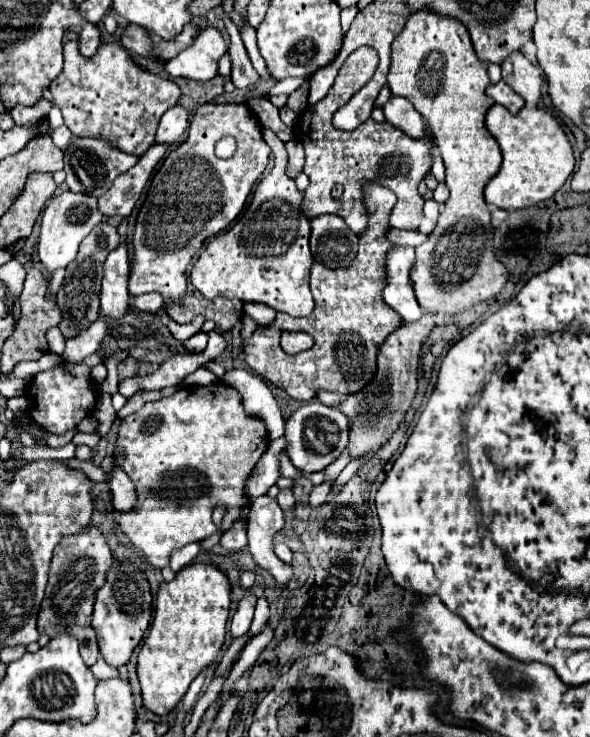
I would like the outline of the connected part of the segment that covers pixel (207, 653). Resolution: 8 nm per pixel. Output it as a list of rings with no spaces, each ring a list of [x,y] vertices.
[[[190,563],[170,583],[158,587],[154,619],[138,653],[138,679],[146,709],[156,715],[168,715],[184,697],[188,685],[214,663],[224,645],[230,603],[230,579],[212,563]]]

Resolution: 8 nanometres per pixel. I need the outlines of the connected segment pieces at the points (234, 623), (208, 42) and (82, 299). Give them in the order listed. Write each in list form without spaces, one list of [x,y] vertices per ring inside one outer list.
[[[246,591],[244,597],[238,599],[236,613],[232,615],[232,621],[230,621],[230,633],[234,637],[238,637],[250,629],[254,607],[256,607],[256,595],[252,591]]]
[[[208,27],[202,29],[194,45],[180,51],[166,63],[166,71],[172,77],[186,77],[194,81],[210,81],[216,77],[218,61],[226,55],[228,47],[220,31]]]
[[[108,225],[108,233],[104,229],[94,229],[80,245],[80,251],[76,259],[66,267],[66,277],[62,281],[62,287],[58,291],[56,303],[60,305],[62,311],[62,321],[60,321],[60,331],[66,339],[76,337],[80,331],[88,329],[98,317],[100,317],[100,281],[102,281],[102,265],[104,259],[112,249],[120,245],[120,235],[116,227]]]

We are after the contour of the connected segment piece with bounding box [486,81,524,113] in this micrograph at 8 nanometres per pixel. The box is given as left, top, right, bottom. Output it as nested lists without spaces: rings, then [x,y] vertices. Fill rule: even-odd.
[[[498,81],[498,83],[490,85],[490,87],[486,89],[486,93],[488,93],[496,103],[504,105],[510,113],[518,113],[518,111],[524,107],[522,97],[520,97],[512,87],[508,87],[504,81]]]

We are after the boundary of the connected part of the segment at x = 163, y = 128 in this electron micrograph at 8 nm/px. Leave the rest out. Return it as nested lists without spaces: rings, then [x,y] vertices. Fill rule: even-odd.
[[[176,105],[162,115],[160,127],[156,133],[156,143],[166,143],[172,149],[182,141],[186,129],[188,129],[188,113],[184,107]]]

